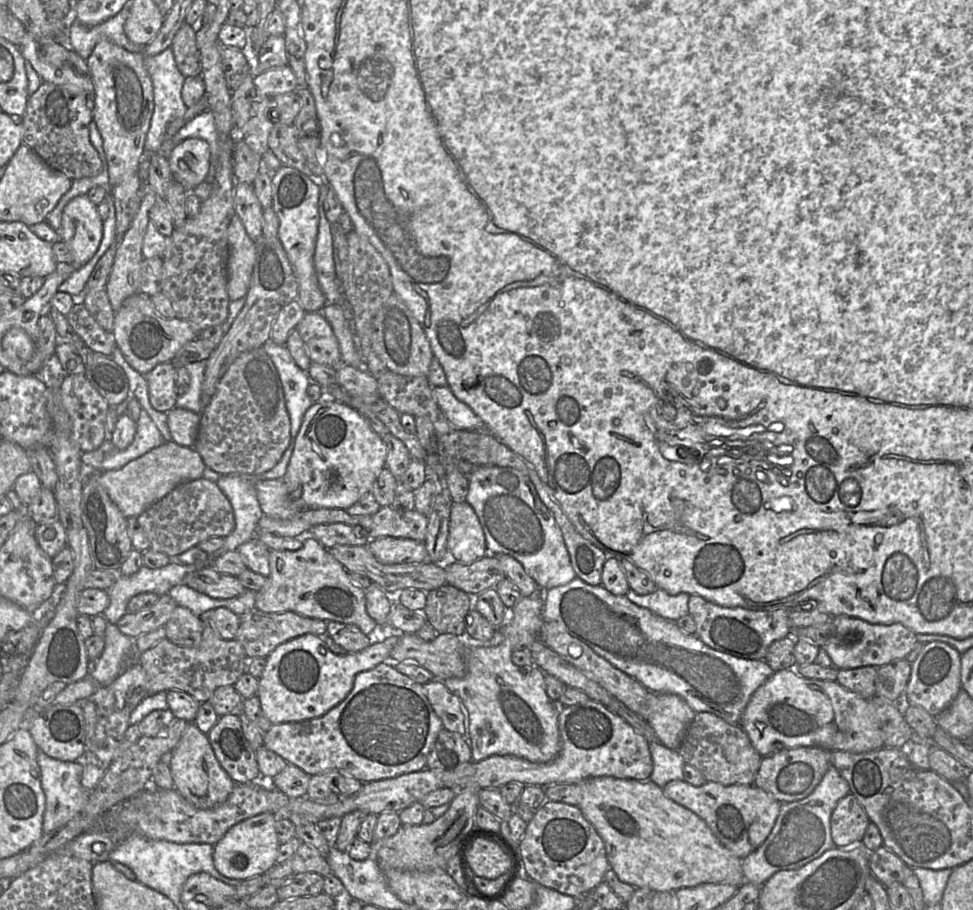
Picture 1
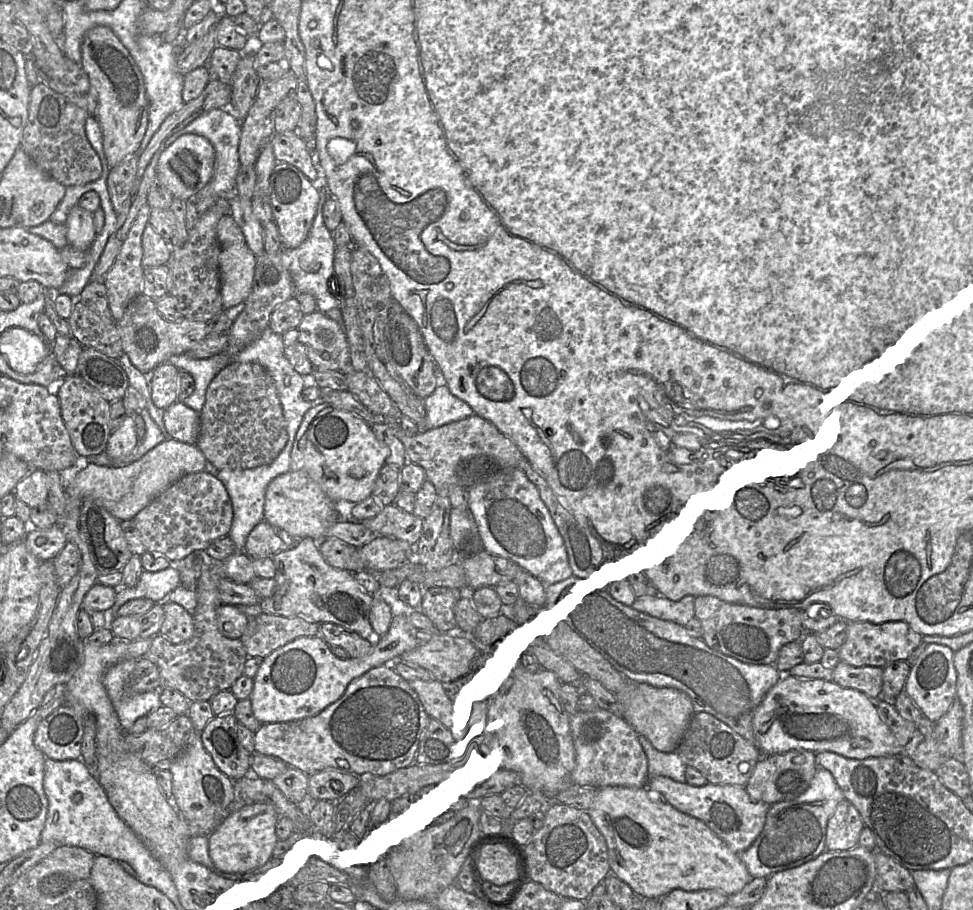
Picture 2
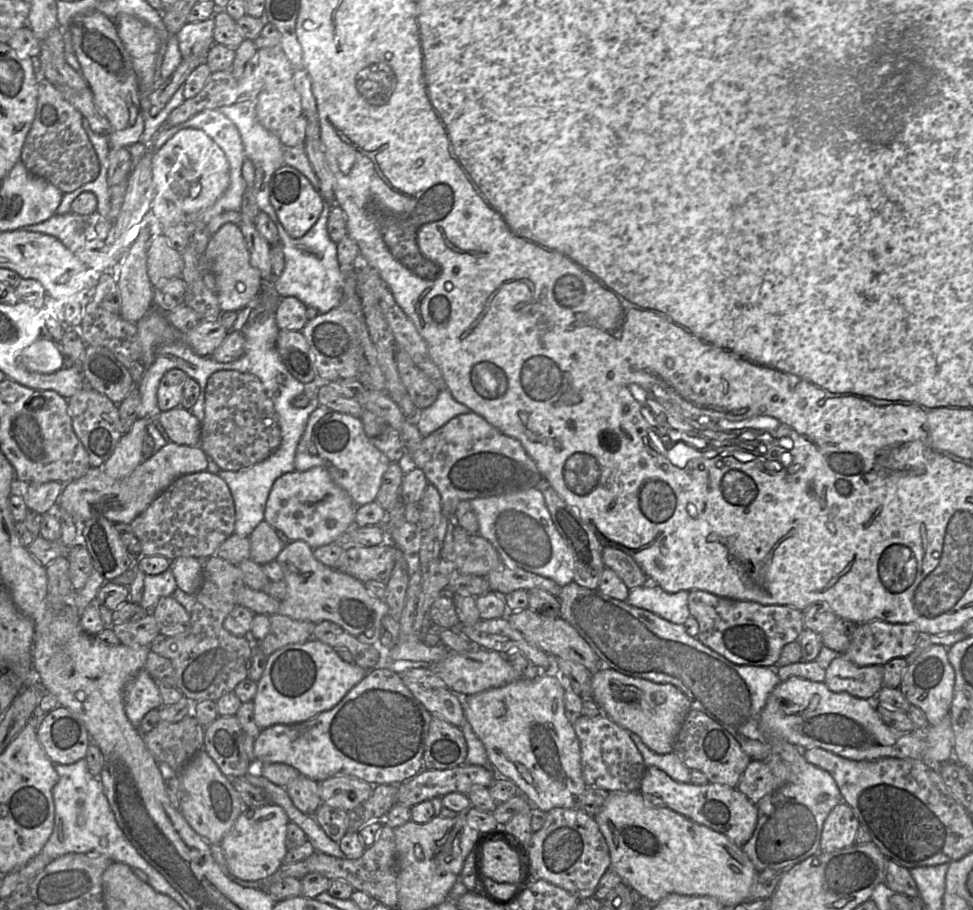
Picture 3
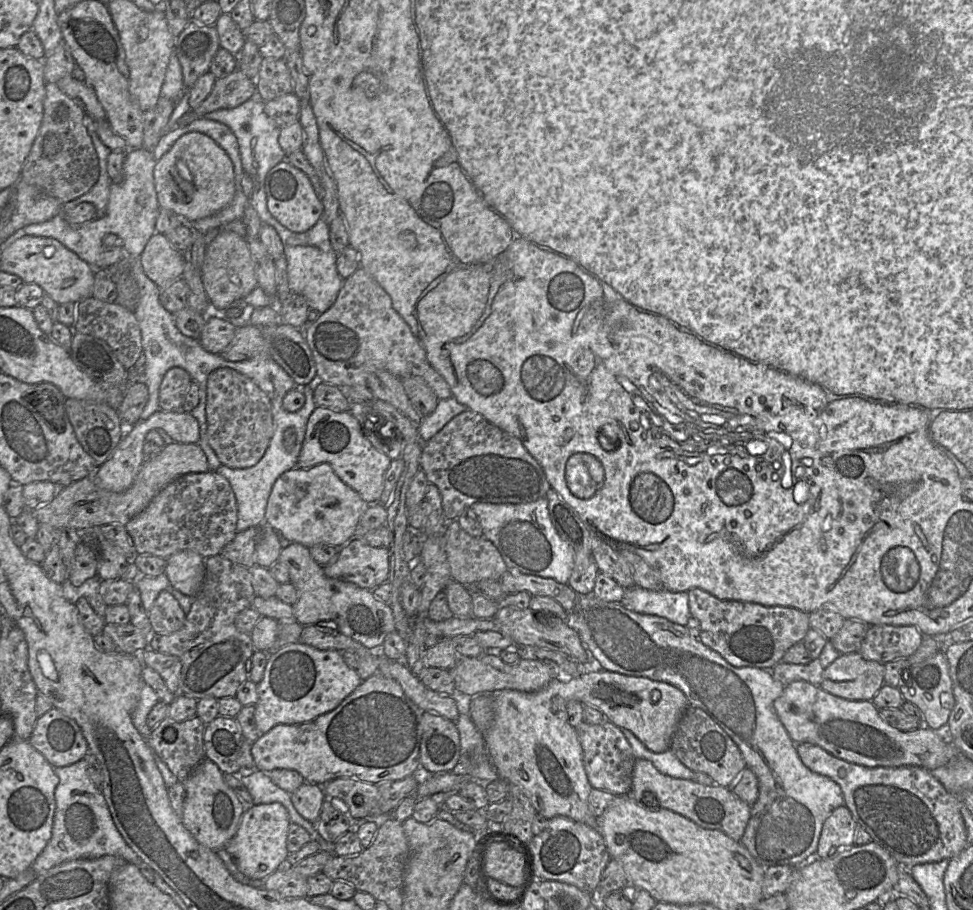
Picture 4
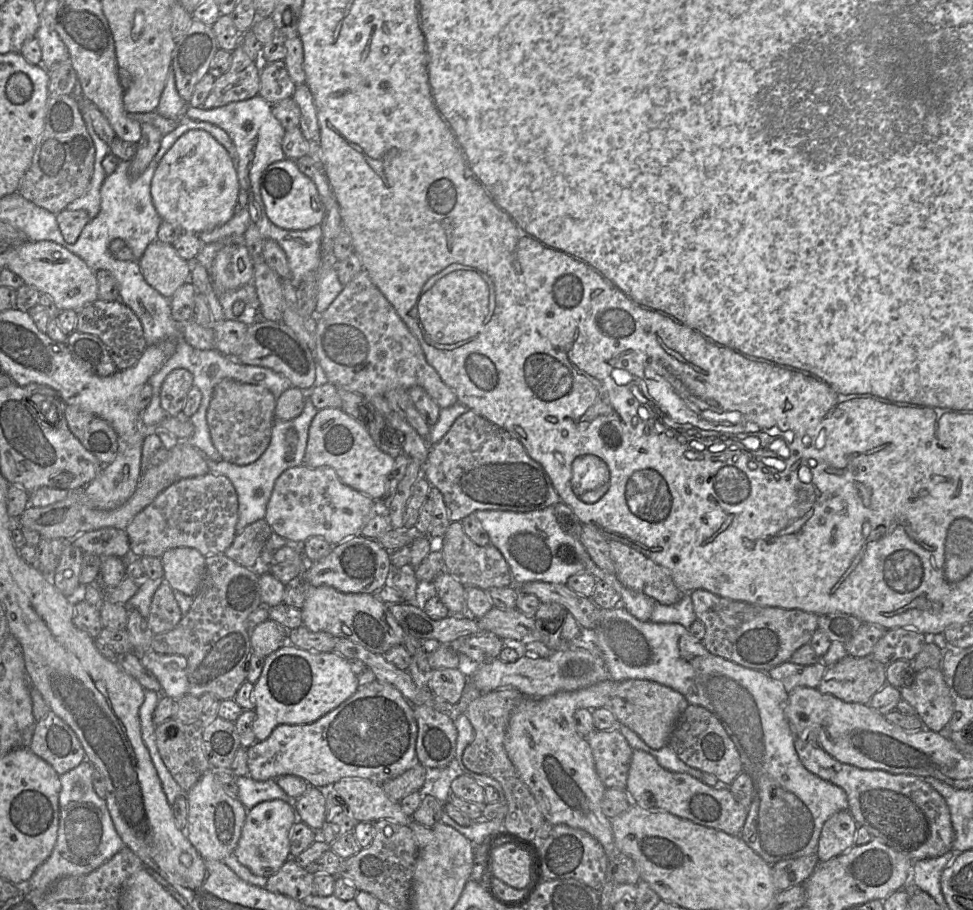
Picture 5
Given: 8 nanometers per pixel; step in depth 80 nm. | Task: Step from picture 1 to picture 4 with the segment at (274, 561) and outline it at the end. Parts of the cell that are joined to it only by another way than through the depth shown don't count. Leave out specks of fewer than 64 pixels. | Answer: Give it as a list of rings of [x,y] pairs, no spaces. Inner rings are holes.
[[[290,543],[280,552],[278,562],[289,571],[290,583],[297,590],[297,601],[292,605],[294,618],[303,626],[332,621],[337,629],[371,650],[379,650],[387,634],[396,631],[391,607],[377,599],[372,591],[353,583],[327,577],[323,566],[312,558],[309,548]]]

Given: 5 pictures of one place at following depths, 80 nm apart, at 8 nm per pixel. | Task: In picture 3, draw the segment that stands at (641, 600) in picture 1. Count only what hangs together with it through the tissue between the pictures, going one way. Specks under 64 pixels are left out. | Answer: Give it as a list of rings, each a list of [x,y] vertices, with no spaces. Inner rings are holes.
[[[647,584],[629,590],[628,604],[651,611],[675,624],[684,624],[690,616],[689,591],[668,593],[655,584]]]

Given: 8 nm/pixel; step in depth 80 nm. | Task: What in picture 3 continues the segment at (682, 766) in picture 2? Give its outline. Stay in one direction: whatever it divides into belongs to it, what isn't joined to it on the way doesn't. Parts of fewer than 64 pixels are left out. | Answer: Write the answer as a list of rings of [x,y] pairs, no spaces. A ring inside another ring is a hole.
[[[629,732],[630,737],[643,756],[647,767],[655,766],[664,771],[672,779],[681,783],[690,782],[690,769],[683,764],[680,758],[673,751],[667,754],[657,754],[644,744],[640,736]]]

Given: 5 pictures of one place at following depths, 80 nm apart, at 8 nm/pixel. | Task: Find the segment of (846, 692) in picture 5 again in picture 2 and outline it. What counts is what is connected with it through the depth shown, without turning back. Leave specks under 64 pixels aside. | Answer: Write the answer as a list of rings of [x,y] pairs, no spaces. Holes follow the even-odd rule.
[[[839,661],[832,671],[832,681],[841,687],[860,691],[872,700],[877,700],[881,697],[883,673],[881,667],[855,667]]]

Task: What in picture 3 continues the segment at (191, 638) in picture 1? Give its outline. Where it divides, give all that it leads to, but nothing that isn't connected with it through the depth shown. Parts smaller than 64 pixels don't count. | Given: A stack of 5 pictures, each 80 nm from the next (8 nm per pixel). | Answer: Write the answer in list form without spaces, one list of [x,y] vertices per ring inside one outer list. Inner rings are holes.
[[[173,596],[160,598],[152,614],[159,632],[166,636],[179,635],[190,627],[190,614]]]

